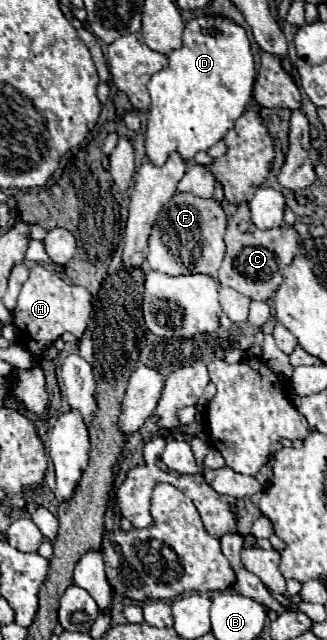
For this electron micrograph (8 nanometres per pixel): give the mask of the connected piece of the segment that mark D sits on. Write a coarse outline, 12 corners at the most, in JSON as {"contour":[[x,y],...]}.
{"contour":[[198,16],[150,78],[144,150],[190,162],[252,98],[244,28]]}

